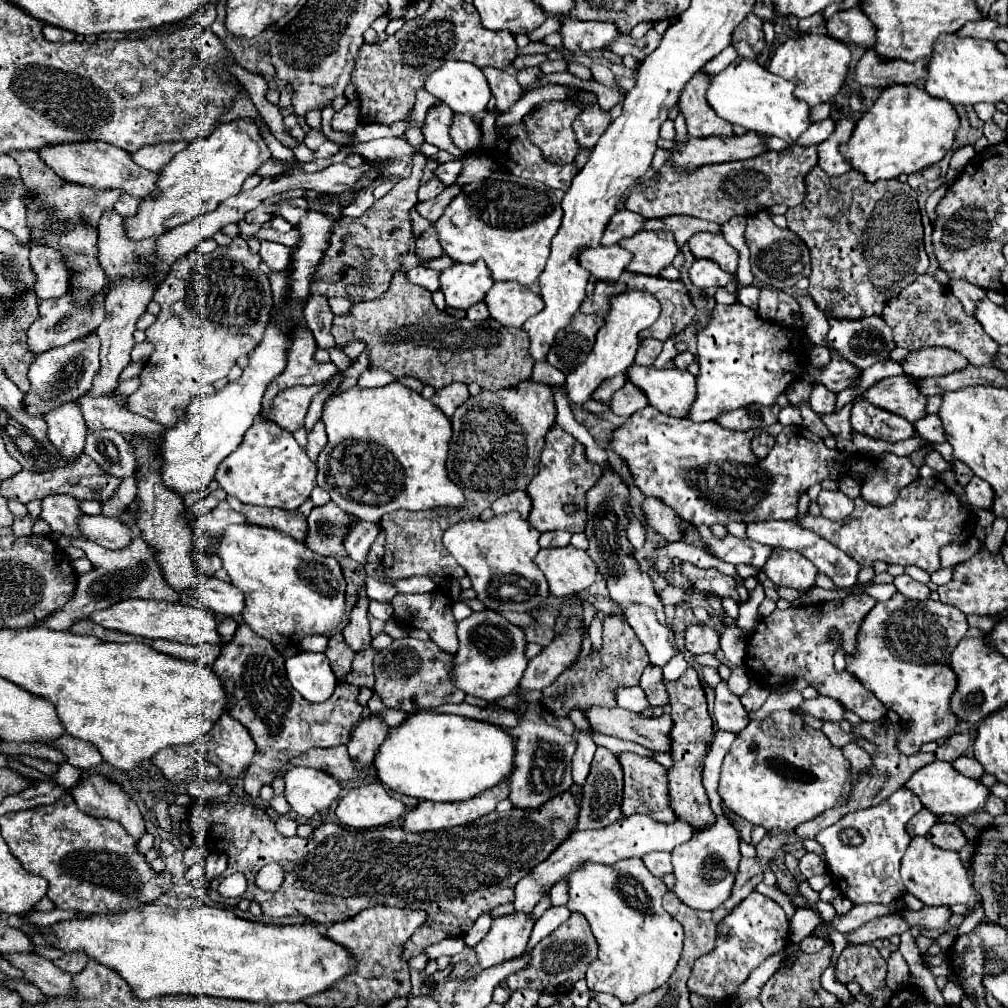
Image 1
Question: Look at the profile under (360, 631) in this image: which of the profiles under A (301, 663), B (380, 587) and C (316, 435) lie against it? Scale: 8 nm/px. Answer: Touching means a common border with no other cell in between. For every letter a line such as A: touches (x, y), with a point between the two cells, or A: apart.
A: apart
B: touches (367, 595)
C: apart

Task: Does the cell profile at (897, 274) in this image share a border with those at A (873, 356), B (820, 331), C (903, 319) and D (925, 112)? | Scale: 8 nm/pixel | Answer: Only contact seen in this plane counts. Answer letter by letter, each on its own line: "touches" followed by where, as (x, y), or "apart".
A: touches (853, 319)
B: touches (818, 307)
C: touches (901, 290)
D: touches (871, 182)

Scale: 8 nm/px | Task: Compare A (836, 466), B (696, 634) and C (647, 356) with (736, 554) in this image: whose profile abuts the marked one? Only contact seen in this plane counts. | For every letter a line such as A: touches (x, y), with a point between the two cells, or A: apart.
A: touches (701, 524)
B: apart
C: apart

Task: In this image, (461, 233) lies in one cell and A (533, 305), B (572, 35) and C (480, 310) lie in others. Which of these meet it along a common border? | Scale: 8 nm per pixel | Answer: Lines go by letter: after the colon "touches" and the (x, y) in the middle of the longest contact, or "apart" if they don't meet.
A: touches (515, 281)
B: apart
C: apart

